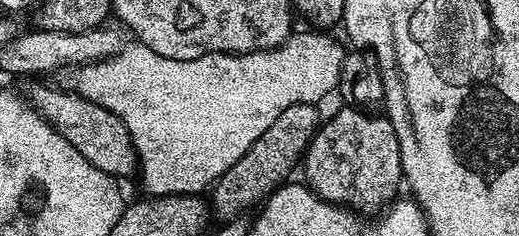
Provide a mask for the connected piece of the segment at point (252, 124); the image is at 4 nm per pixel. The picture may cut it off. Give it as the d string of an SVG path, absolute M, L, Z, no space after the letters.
M306 28L303 34L291 33L290 37L276 49L257 50L254 53L246 54L205 54L192 60L172 60L168 56L162 56L160 52L153 52L152 48L148 48L142 43L132 42L132 45L130 43L123 45L121 52L115 54L113 58L103 58L101 62L88 62L85 66L77 67L73 71L74 86L72 85L72 90L81 98L92 99L96 104L107 108L108 112L120 116L120 120L124 120L124 128L128 128L134 151L138 153L138 170L141 171L141 174L143 173L142 186L146 189L147 195L156 198L167 198L173 194L201 195L203 192L209 191L218 178L224 176L224 172L228 172L228 168L232 168L232 164L236 164L236 160L240 160L240 156L244 156L244 152L248 152L248 148L252 148L252 144L256 144L256 140L260 140L260 136L264 136L264 132L268 132L268 128L272 128L272 124L276 124L276 119L285 109L298 103L317 105L321 103L321 98L328 97L330 93L333 95L337 91L340 80L340 64L344 64L344 56L348 50L345 45L342 47L330 34L333 33Z

